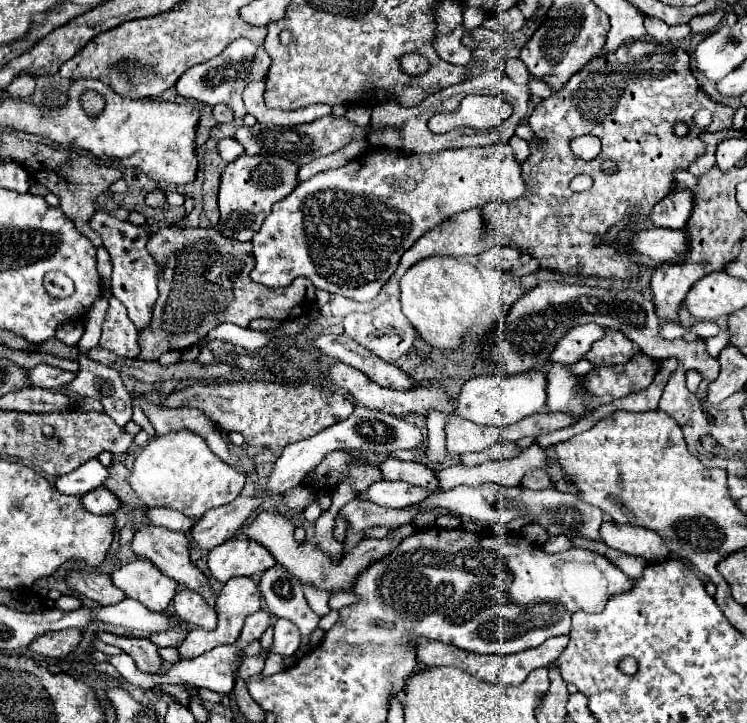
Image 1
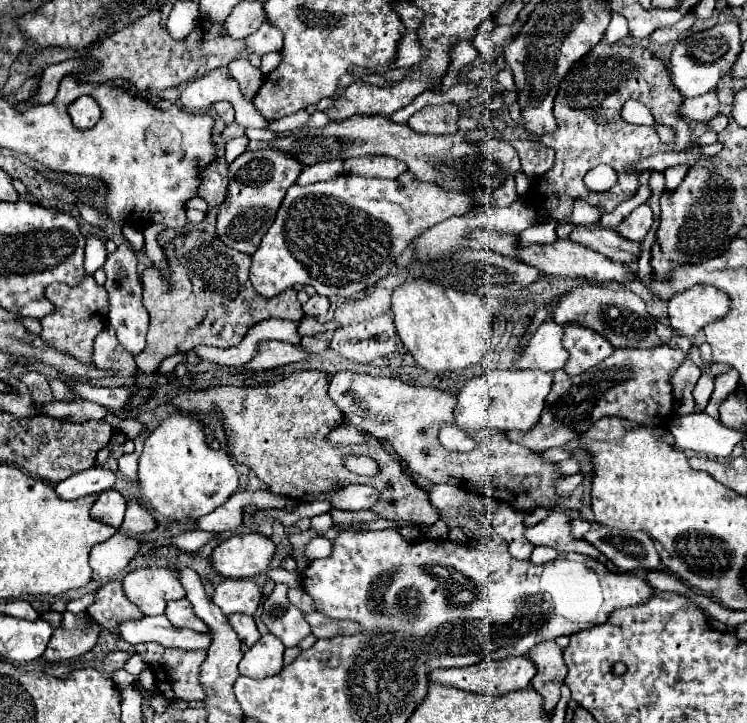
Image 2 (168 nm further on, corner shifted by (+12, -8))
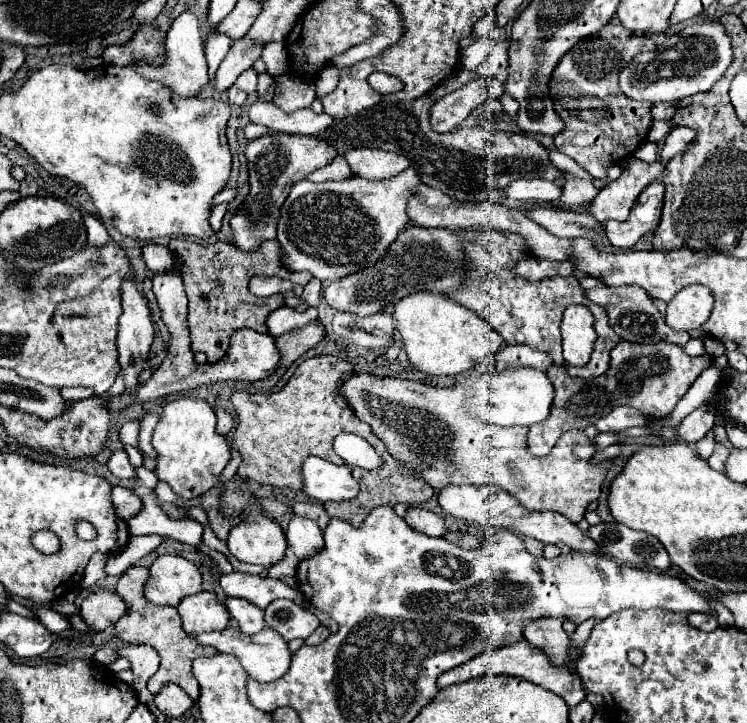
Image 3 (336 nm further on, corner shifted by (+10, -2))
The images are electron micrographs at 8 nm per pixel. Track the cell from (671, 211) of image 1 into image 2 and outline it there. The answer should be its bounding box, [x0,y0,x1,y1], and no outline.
[616,204,654,242]

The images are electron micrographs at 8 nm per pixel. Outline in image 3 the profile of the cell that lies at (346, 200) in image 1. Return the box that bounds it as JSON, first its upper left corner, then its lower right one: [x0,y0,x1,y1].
[278,168,418,280]

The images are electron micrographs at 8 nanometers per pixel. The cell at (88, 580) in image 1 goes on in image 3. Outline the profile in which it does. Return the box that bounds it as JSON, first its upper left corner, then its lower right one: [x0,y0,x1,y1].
[114,568,218,700]

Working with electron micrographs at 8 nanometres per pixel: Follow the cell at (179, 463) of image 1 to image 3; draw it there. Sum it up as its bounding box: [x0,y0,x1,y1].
[152,396,230,500]

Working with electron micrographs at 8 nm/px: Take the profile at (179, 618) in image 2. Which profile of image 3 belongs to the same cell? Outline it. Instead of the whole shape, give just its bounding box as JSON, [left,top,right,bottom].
[178,592,230,634]

